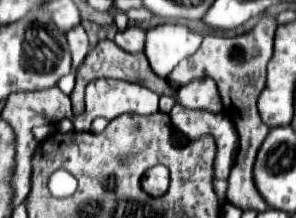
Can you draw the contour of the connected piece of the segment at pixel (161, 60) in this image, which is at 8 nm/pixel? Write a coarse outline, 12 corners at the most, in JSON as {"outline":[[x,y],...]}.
{"outline":[[184,24],[148,30],[144,54],[158,76],[192,56],[202,34]]}

